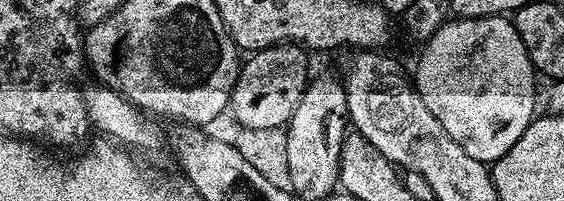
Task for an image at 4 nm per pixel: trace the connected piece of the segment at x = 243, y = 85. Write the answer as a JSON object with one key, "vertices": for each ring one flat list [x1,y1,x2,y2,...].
{"vertices":[[291,41,250,54,240,66,231,94,229,111,234,121,252,130,286,126,309,82,306,54,300,44]]}

